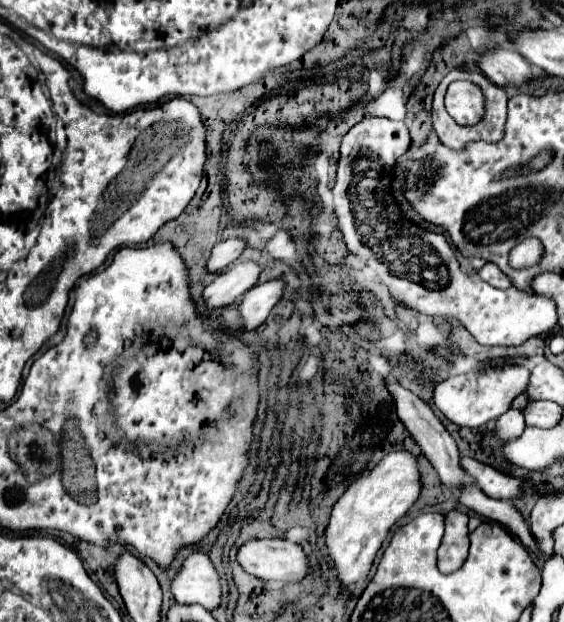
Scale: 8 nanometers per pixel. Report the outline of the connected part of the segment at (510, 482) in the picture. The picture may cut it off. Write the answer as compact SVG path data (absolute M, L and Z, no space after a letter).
M463 457L461 465L465 467L467 473L477 481L477 487L493 499L517 499L523 497L523 487L525 481L521 477L513 477L507 473L497 471L495 467L481 463L471 457Z

